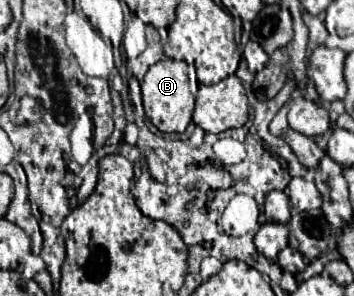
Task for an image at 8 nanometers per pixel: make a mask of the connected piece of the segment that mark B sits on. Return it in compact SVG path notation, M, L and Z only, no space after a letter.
M190 57L190 61L162 59L156 65L152 65L142 81L144 111L146 111L146 117L150 119L150 123L162 133L184 133L184 129L192 121L195 98L200 85L204 84L200 84L196 77L192 57Z

